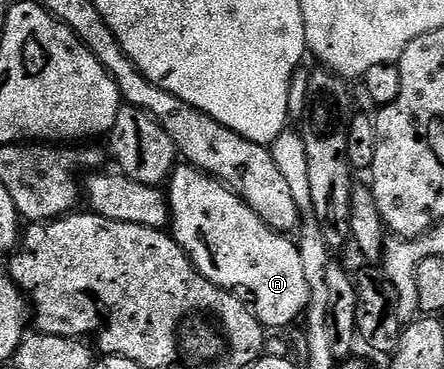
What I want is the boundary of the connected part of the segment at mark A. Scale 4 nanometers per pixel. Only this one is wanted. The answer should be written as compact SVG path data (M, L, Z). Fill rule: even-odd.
M182 163L170 174L168 182L168 200L170 202L170 223L172 236L178 246L189 255L190 261L212 283L222 289L228 289L245 299L253 309L258 322L270 331L282 331L294 320L301 318L310 307L310 288L304 275L304 266L300 263L300 251L297 244L287 234L278 233L238 194L232 192L216 177L203 173L189 163Z

